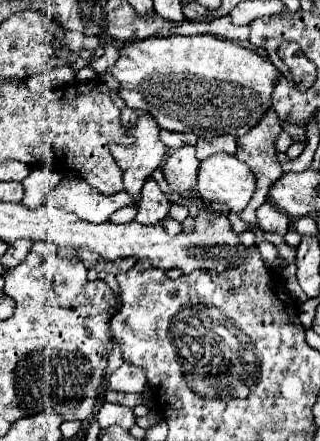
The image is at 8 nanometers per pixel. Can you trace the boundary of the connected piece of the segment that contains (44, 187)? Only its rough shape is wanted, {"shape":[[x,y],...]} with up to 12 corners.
{"shape":[[37,167],[23,181],[27,209],[37,209],[61,173]]}

